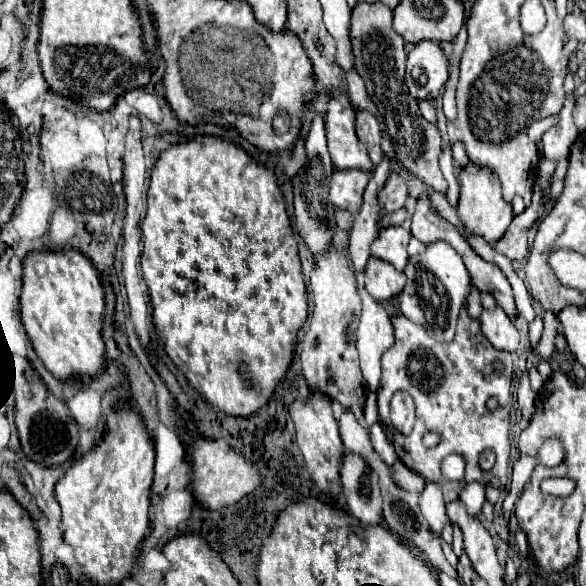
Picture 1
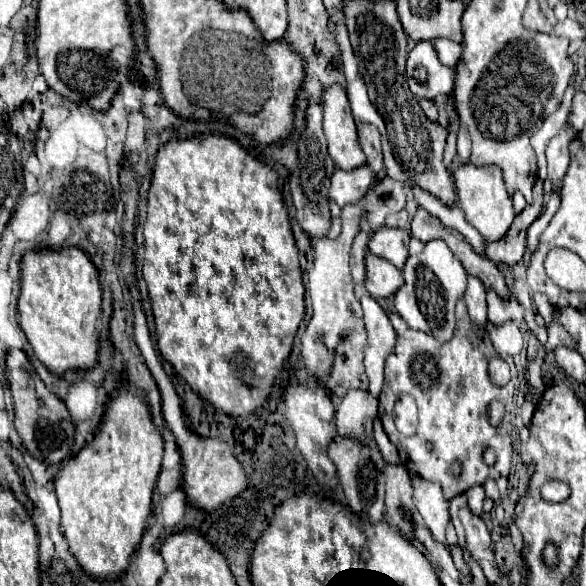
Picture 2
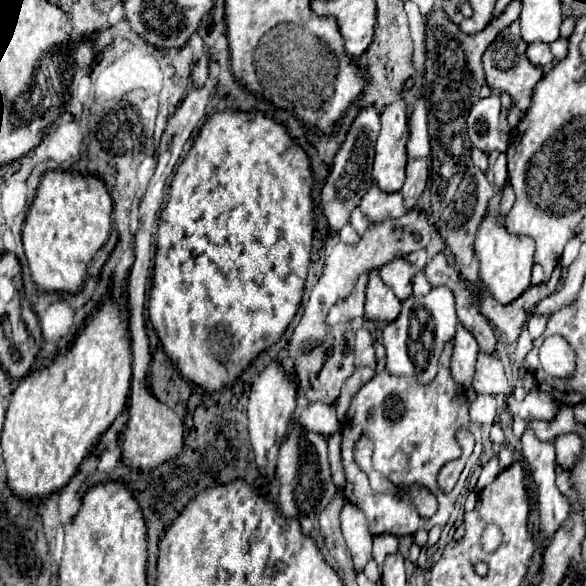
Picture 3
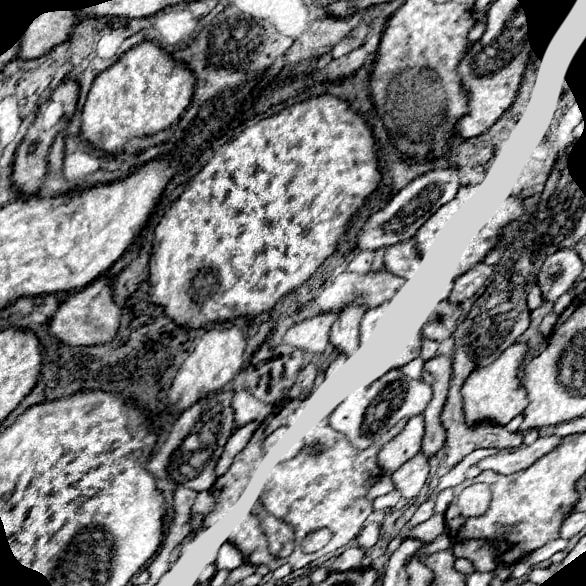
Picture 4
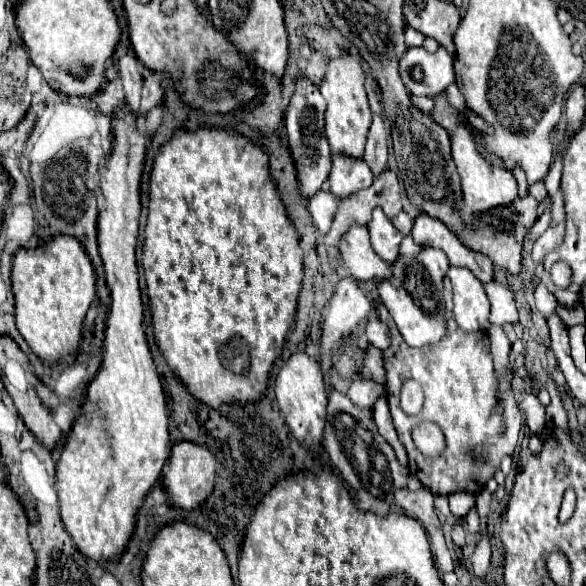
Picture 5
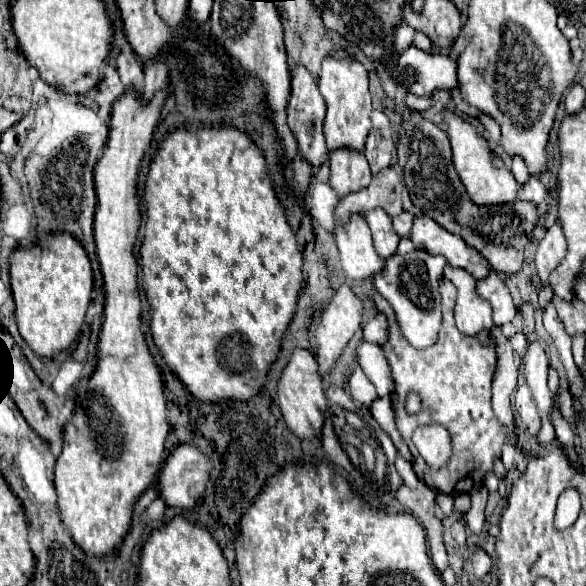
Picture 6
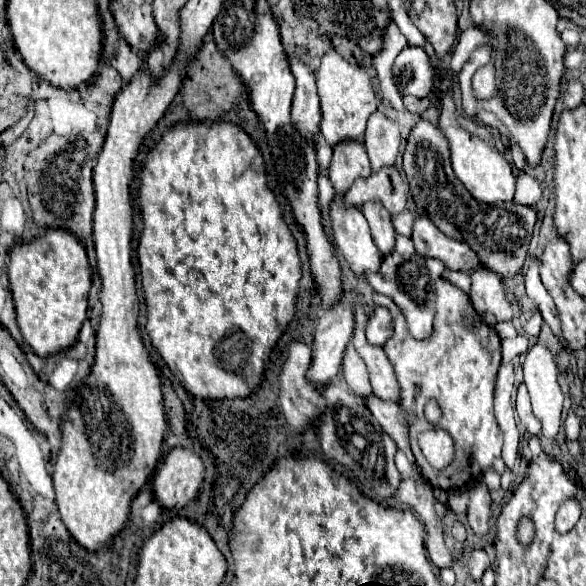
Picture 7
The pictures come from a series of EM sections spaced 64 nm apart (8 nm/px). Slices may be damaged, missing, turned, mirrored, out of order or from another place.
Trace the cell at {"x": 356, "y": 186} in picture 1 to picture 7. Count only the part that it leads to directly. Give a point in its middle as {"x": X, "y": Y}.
{"x": 350, "y": 162}

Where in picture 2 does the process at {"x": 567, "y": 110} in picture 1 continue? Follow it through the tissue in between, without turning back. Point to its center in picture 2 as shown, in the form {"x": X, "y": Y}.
{"x": 557, "y": 150}

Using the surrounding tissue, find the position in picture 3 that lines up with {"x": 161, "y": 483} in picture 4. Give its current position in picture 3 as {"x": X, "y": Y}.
{"x": 306, "y": 525}

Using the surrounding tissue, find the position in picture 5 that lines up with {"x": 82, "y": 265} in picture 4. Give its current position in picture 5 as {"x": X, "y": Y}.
{"x": 151, "y": 444}

